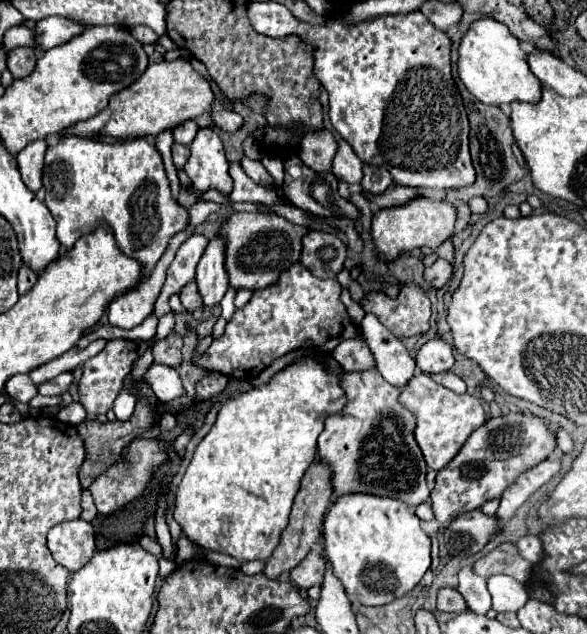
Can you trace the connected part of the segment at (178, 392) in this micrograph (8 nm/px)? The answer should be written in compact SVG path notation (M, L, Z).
M152 364L144 376L142 382L148 384L152 388L152 392L156 394L156 398L160 398L160 402L170 402L174 398L180 398L184 394L182 388L182 380L180 374L174 368L168 368L164 364Z

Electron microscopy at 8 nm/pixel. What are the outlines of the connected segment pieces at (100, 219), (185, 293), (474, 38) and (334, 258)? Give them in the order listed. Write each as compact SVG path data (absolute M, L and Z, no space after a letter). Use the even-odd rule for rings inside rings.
M60 138L46 150L42 182L46 188L44 204L56 220L56 238L72 250L76 240L84 234L94 232L100 226L108 226L116 234L116 244L122 254L134 258L140 264L142 280L148 280L158 260L164 256L168 242L190 224L190 214L184 210L170 192L170 182L164 172L162 158L148 138L136 138L126 142L98 142L88 138Z
M194 280L188 282L188 286L184 286L184 288L180 290L180 300L182 300L182 304L184 304L184 308L186 308L188 312L204 306L204 304L202 304L202 296L200 296L198 286L196 286Z
M488 18L474 22L462 38L458 52L458 76L480 102L488 106L512 104L516 100L540 102L542 86L528 66L528 54L522 50L520 40L508 30L508 26L500 26L500 22Z
M308 232L302 238L302 254L300 262L316 276L316 278L334 278L346 258L346 246L340 238L326 232Z

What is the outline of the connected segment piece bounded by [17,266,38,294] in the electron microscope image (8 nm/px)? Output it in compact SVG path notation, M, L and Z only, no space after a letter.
M22 266L22 270L20 270L20 274L18 274L17 281L17 290L20 294L26 294L34 284L36 284L36 274L28 274L28 270L24 270L24 266Z

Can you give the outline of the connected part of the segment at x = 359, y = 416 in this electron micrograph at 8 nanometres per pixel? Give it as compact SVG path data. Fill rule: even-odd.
M374 368L344 372L340 386L346 394L346 406L340 414L326 418L326 428L318 438L320 458L334 470L334 498L350 492L366 492L398 498L410 508L428 502L428 466L414 438L416 416L398 402L400 388L384 382Z

